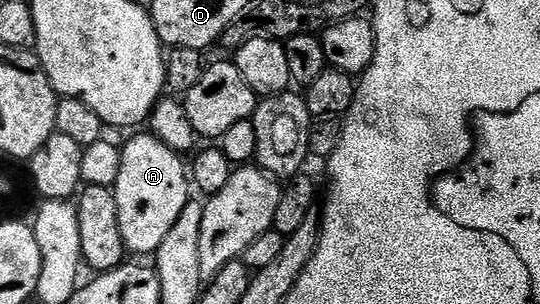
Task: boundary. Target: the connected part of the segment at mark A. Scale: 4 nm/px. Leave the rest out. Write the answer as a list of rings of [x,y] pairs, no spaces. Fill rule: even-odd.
[[[152,133],[137,134],[121,148],[119,180],[112,187],[119,204],[119,228],[123,228],[125,249],[130,255],[156,255],[167,232],[179,220],[179,212],[191,201],[191,178],[180,153],[163,144]]]

